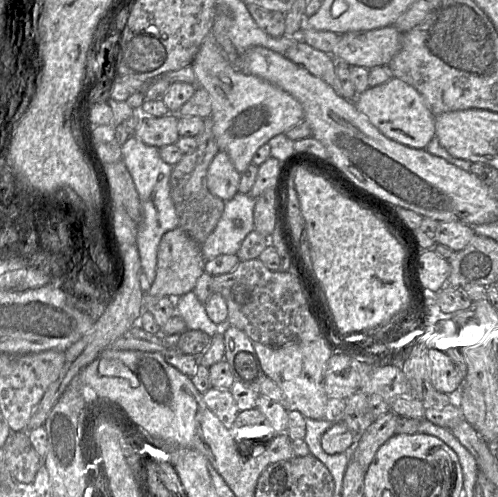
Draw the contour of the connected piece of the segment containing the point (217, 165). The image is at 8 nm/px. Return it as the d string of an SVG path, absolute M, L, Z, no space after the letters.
M219 151L208 167L207 187L214 196L228 201L238 192L240 175L229 155Z

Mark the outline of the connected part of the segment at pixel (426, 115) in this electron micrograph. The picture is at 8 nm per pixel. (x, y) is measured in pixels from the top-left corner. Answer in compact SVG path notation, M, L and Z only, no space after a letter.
M391 78L386 83L368 88L353 100L356 109L367 116L384 136L400 144L414 149L425 149L435 135L435 116L427 107L420 93L401 79Z

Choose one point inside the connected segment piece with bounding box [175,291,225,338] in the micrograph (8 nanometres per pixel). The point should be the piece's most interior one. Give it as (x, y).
(188, 307)

